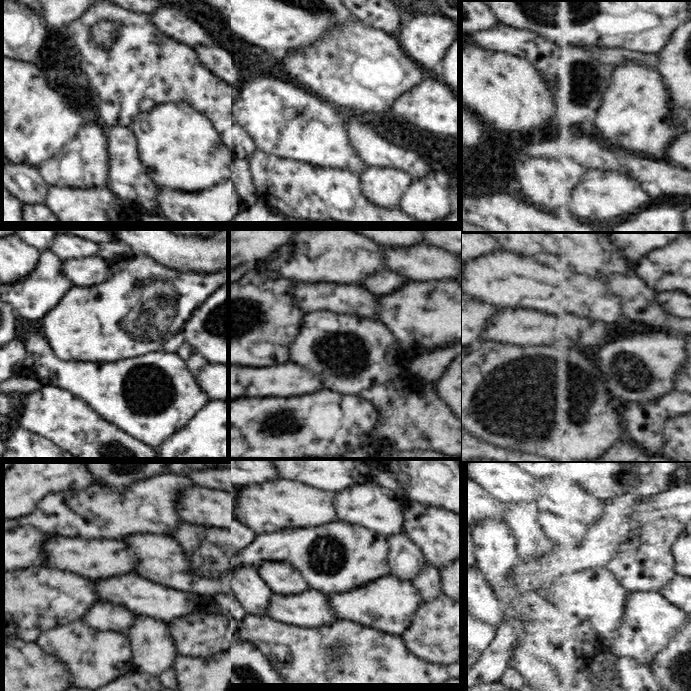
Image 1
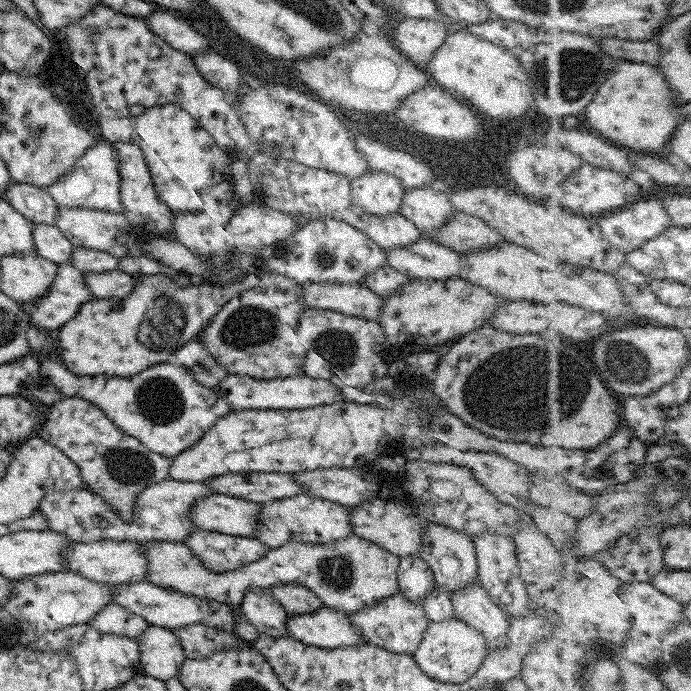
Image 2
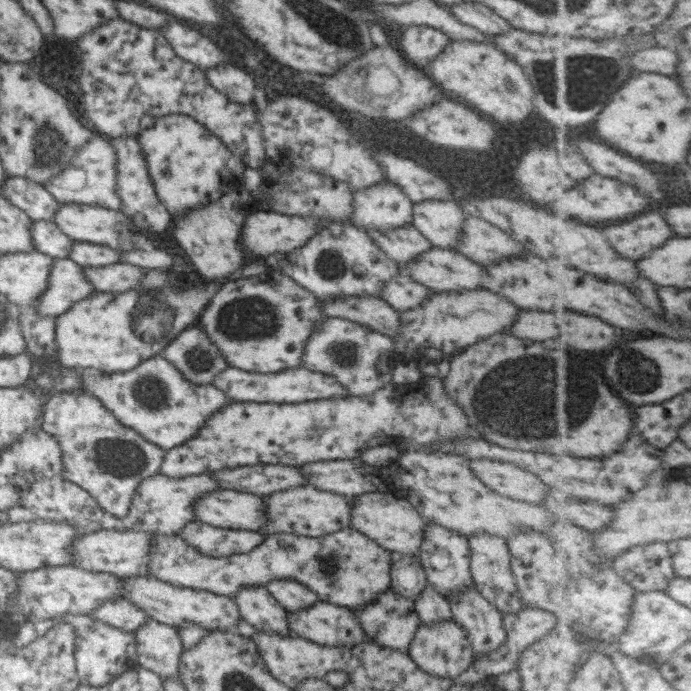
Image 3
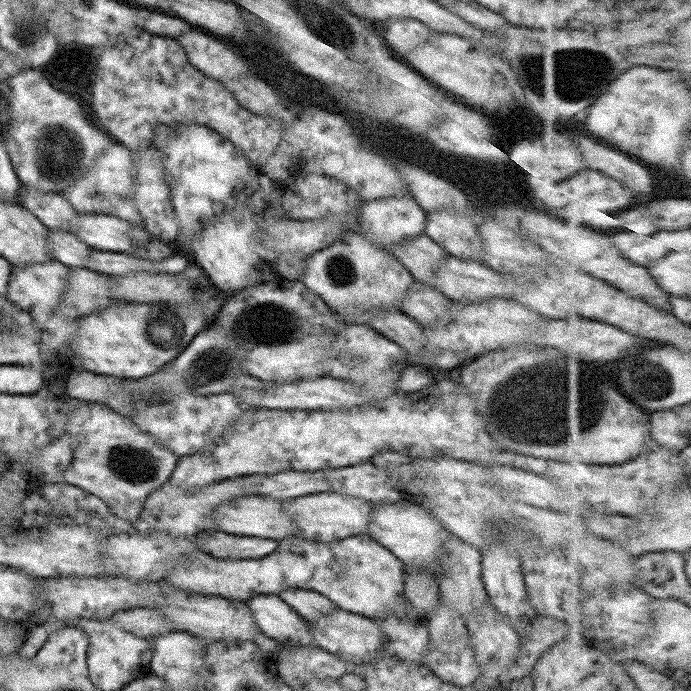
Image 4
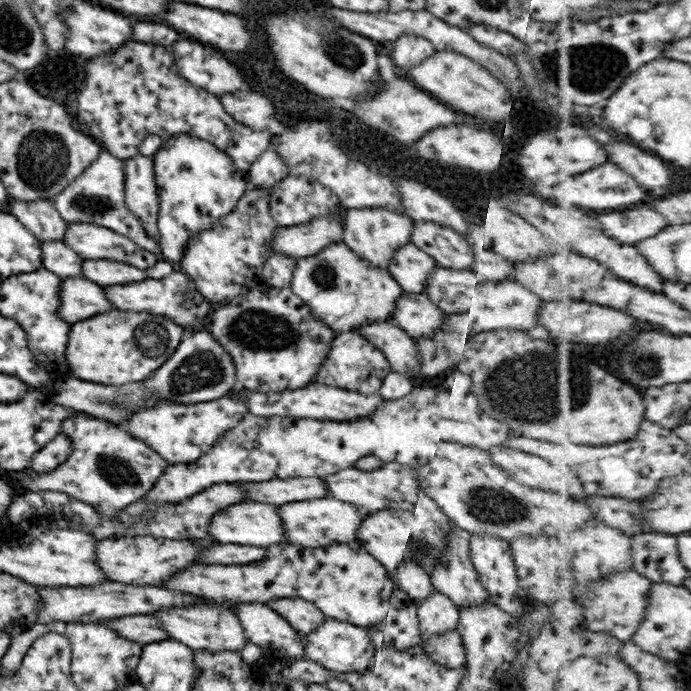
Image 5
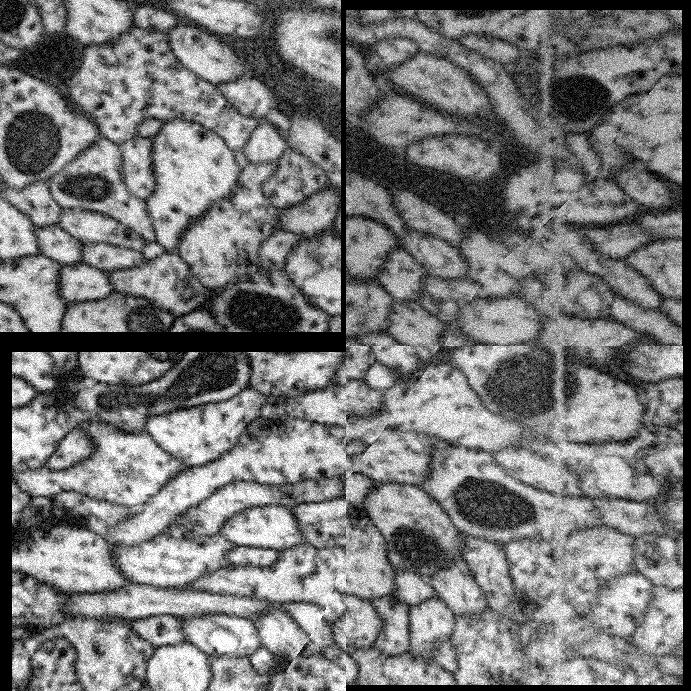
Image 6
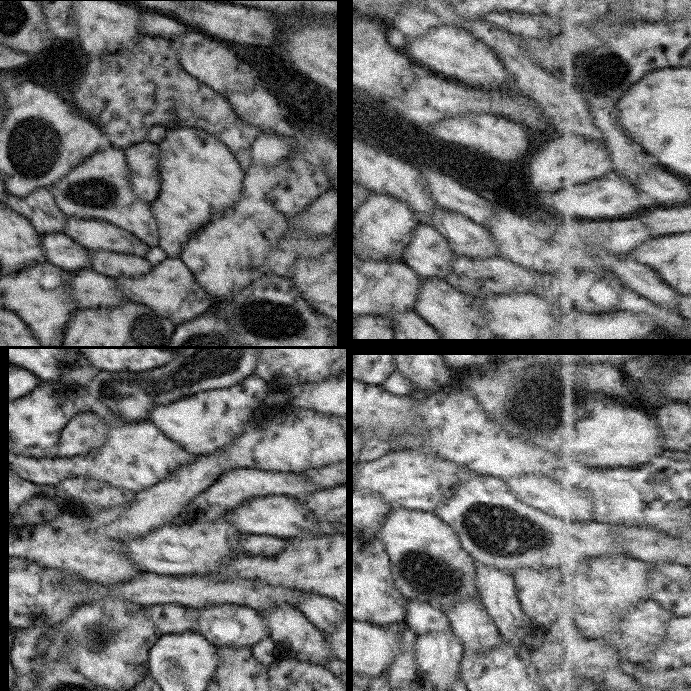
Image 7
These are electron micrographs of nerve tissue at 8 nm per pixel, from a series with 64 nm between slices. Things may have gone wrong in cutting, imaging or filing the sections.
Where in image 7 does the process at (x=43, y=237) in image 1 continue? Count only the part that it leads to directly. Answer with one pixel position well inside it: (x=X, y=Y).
(x=61, y=251)

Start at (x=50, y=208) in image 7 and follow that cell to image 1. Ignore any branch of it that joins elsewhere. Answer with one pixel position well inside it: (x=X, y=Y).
(x=22, y=182)

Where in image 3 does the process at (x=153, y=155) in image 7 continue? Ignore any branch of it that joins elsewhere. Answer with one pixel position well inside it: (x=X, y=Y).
(x=138, y=202)

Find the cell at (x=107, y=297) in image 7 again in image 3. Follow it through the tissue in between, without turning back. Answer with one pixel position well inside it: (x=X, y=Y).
(x=66, y=285)

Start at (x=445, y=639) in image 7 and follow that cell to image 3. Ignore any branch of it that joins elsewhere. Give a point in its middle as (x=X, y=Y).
(x=431, y=608)

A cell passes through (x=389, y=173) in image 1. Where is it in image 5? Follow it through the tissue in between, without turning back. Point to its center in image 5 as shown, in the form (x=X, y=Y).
(x=373, y=234)

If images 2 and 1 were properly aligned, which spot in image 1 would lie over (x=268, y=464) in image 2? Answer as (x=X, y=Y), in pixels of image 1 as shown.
(x=260, y=452)

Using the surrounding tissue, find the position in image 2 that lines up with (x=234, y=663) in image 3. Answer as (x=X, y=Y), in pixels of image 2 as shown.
(x=242, y=671)

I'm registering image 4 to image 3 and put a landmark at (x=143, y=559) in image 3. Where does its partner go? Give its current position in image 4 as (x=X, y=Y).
(x=155, y=566)

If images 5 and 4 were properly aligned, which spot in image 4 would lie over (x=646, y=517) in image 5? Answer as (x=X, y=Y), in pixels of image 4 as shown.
(x=655, y=537)

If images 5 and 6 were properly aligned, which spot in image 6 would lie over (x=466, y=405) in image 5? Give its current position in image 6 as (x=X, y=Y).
(x=461, y=403)

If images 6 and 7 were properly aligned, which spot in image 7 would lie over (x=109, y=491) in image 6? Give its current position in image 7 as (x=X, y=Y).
(x=111, y=479)

